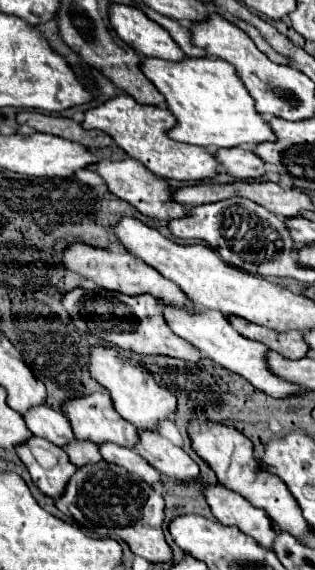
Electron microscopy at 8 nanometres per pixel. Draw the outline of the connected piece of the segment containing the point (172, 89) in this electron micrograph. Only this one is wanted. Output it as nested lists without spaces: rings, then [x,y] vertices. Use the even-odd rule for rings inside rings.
[[[186,56],[180,62],[144,58],[140,70],[166,98],[166,106],[176,118],[174,128],[166,132],[172,140],[204,148],[232,148],[242,144],[252,148],[258,142],[274,140],[268,122],[254,110],[254,100],[248,96],[248,90],[236,76],[232,64],[212,56]]]

